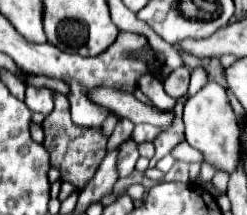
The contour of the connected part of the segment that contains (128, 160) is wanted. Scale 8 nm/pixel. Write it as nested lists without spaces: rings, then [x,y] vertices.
[[[129,138],[125,140],[125,144],[119,148],[119,174],[129,176],[135,170],[135,162],[139,160],[139,152],[135,146],[135,140]]]

